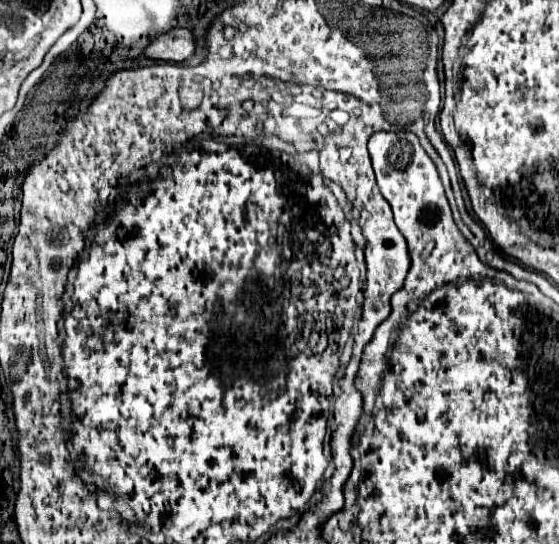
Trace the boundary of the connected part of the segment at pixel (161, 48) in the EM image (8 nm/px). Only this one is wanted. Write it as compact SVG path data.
M176 29L168 35L160 35L160 39L154 39L144 55L150 59L162 59L162 61L186 61L196 51L196 39L190 29Z

